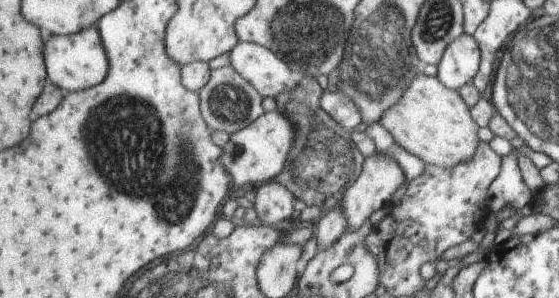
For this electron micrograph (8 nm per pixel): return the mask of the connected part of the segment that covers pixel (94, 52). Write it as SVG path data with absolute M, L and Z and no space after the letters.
M91 26L77 34L47 35L46 60L51 80L67 93L89 90L105 82L110 74L111 59L99 26Z

